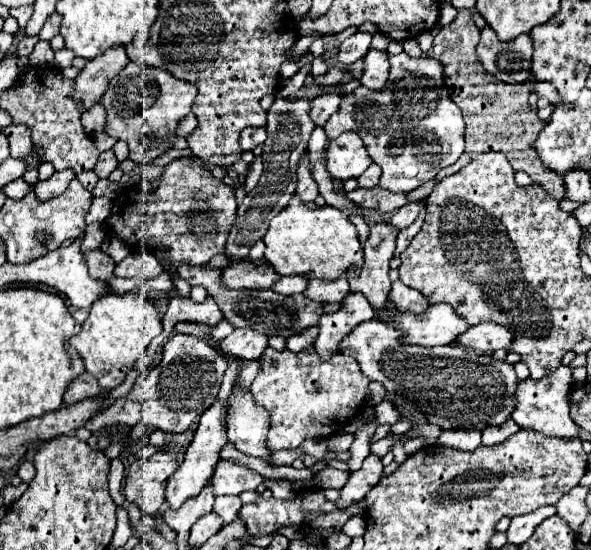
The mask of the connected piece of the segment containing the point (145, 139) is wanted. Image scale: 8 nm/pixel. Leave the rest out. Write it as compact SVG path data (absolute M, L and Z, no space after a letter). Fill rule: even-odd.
M128 62L126 68L112 78L108 90L102 96L106 108L104 132L116 140L124 140L130 146L130 158L138 164L150 164L156 156L164 154L176 136L176 126L182 116L190 112L196 96L196 84L178 80L166 70L144 68L138 62Z

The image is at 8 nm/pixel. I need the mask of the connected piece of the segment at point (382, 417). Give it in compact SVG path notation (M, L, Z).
M384 400L384 402L376 404L376 418L380 424L394 424L401 420L402 416L392 402Z

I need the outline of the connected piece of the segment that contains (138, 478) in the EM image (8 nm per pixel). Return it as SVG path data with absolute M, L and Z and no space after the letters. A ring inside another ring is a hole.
M168 452L136 460L124 482L124 498L134 502L144 514L156 514L164 502L164 482L176 468L178 464Z

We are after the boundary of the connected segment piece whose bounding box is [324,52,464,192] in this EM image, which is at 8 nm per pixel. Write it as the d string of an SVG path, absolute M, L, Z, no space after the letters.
M406 52L390 56L390 78L384 90L346 94L324 130L330 140L348 130L360 134L372 162L382 166L378 186L390 192L418 188L464 152L464 120L444 84L442 64L430 56L412 58Z

